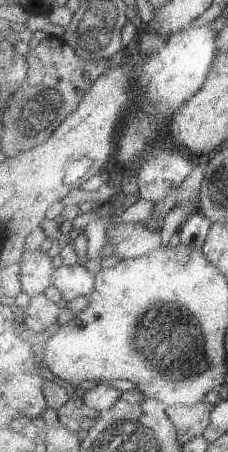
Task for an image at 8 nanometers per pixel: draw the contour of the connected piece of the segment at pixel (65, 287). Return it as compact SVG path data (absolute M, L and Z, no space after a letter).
M60 266L52 275L52 285L61 293L64 302L82 295L88 297L95 288L95 276L85 266Z

